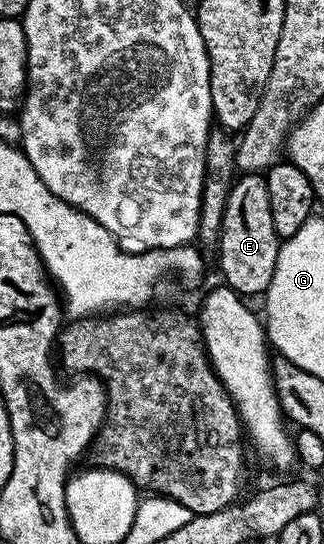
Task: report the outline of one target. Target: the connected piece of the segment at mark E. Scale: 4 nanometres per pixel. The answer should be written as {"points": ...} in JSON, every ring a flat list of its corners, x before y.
{"points":[[261,172,242,173,230,187,228,203,224,207,222,237,218,240,216,254,222,277,229,288,237,293,265,294,272,283,278,258,280,238,272,227,272,203,268,199,268,183]]}

